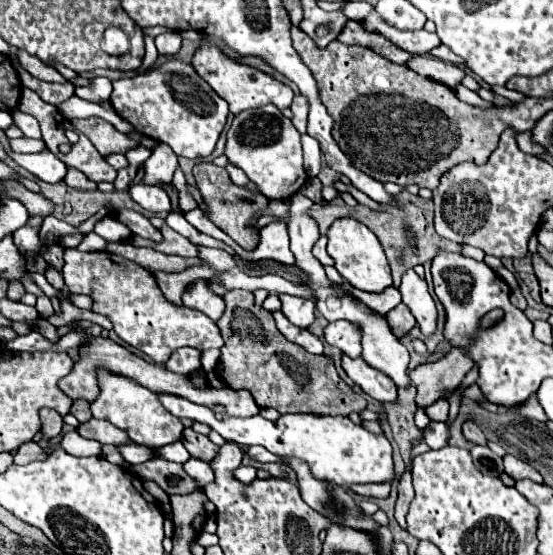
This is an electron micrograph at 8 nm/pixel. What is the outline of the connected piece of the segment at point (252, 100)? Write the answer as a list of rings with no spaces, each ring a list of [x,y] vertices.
[[[203,39],[203,45],[193,55],[191,65],[213,87],[213,91],[229,103],[229,111],[233,115],[237,115],[237,113],[241,113],[245,109],[263,107],[265,103],[275,103],[279,109],[285,109],[293,101],[291,87],[283,85],[281,81],[277,81],[277,79],[273,79],[273,77],[269,77],[269,75],[265,75],[265,73],[261,73],[261,71],[257,71],[253,67],[247,67],[247,65],[241,65],[237,61],[231,61],[215,45],[207,43],[207,39]]]

